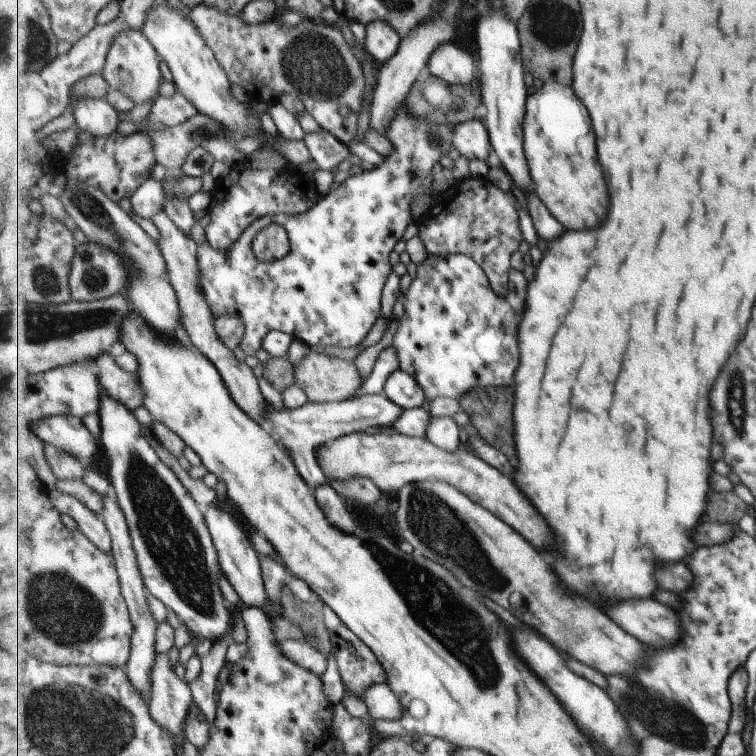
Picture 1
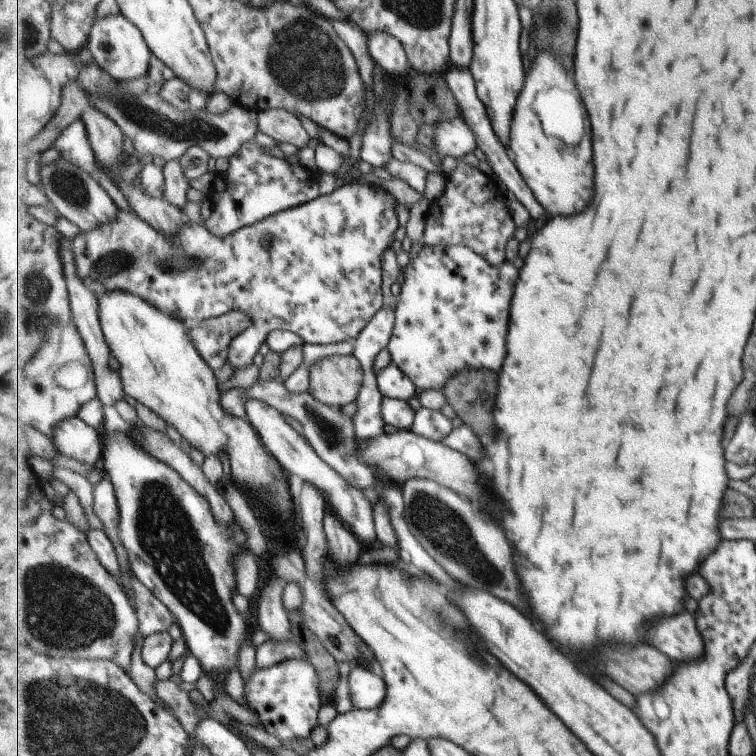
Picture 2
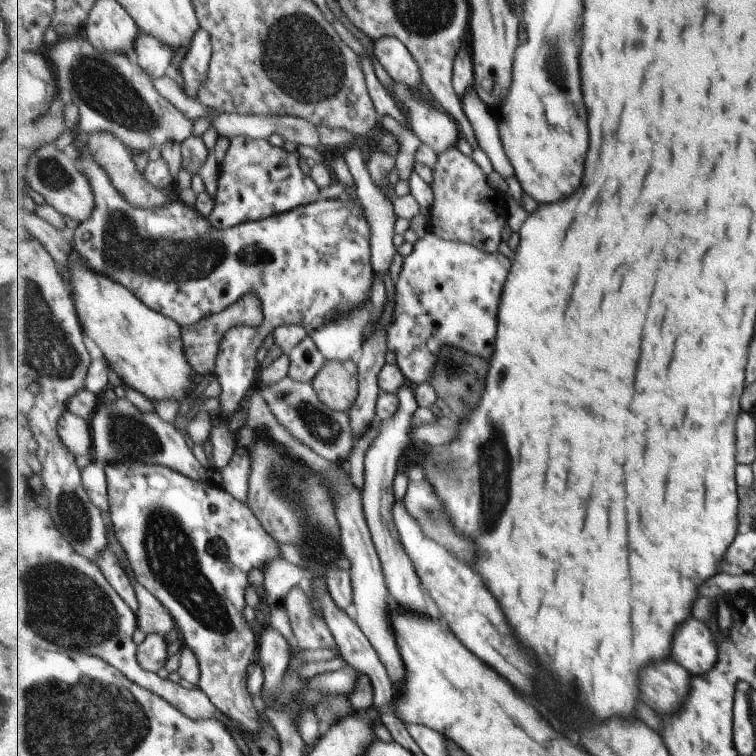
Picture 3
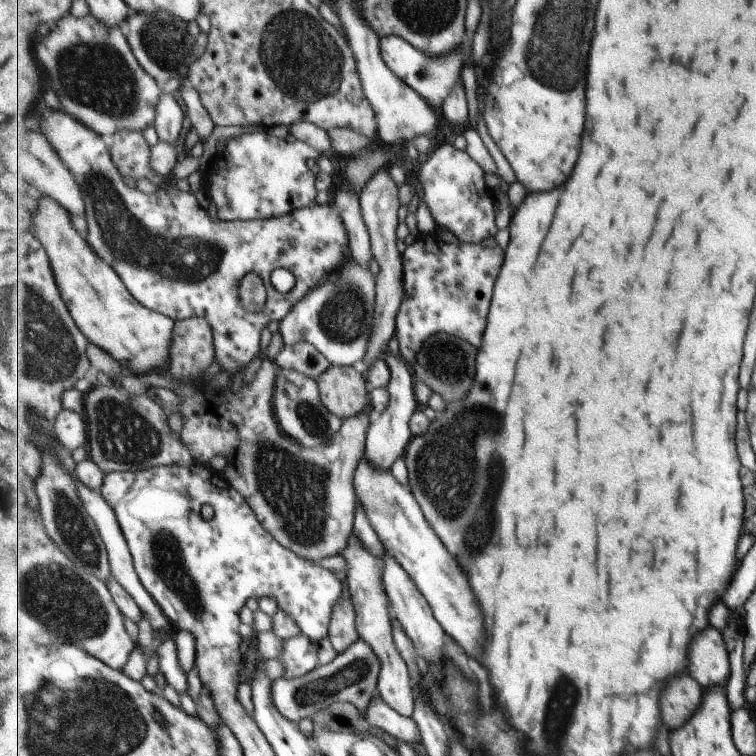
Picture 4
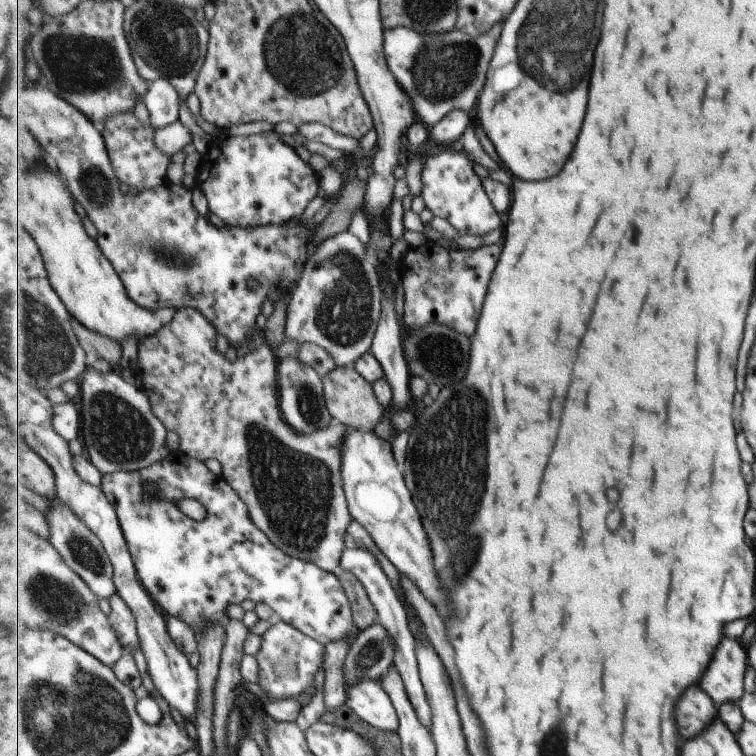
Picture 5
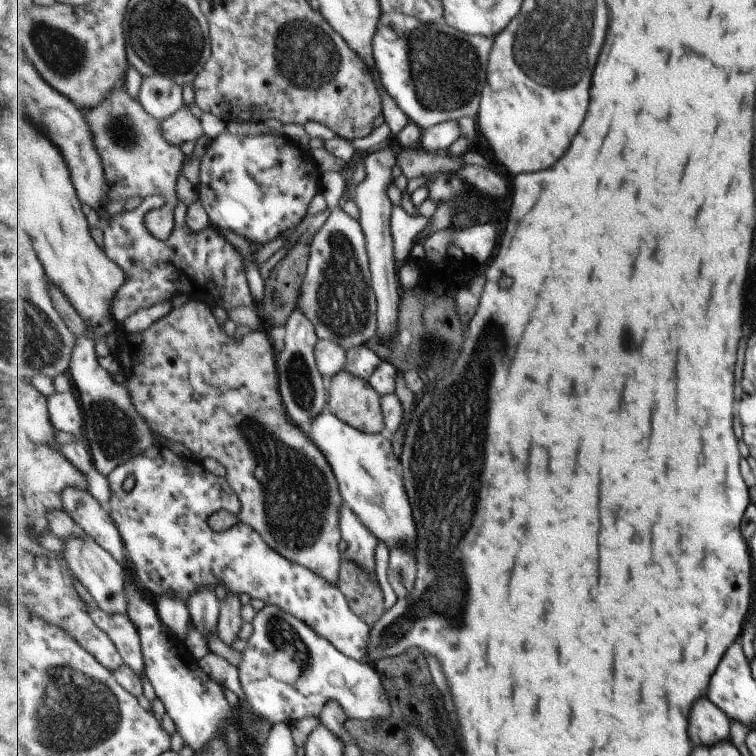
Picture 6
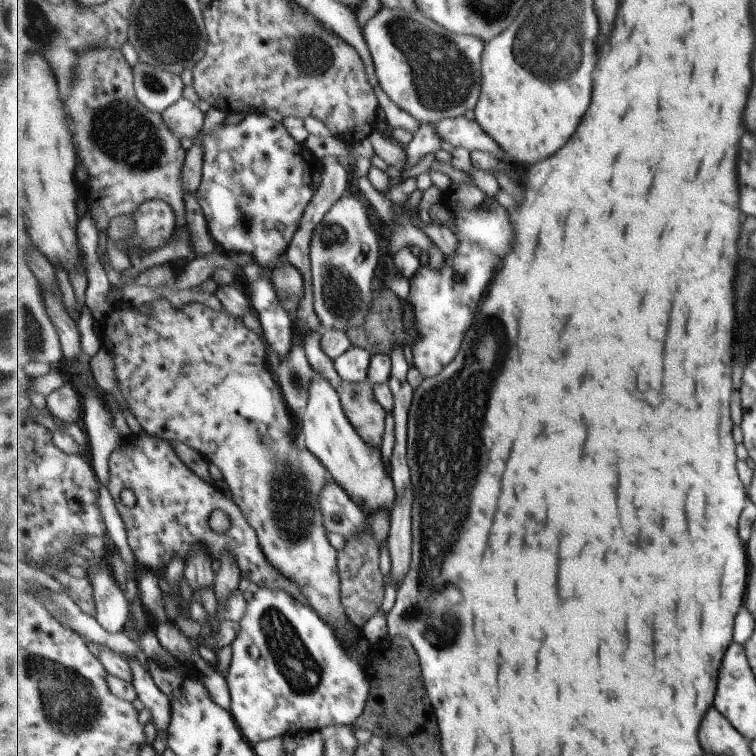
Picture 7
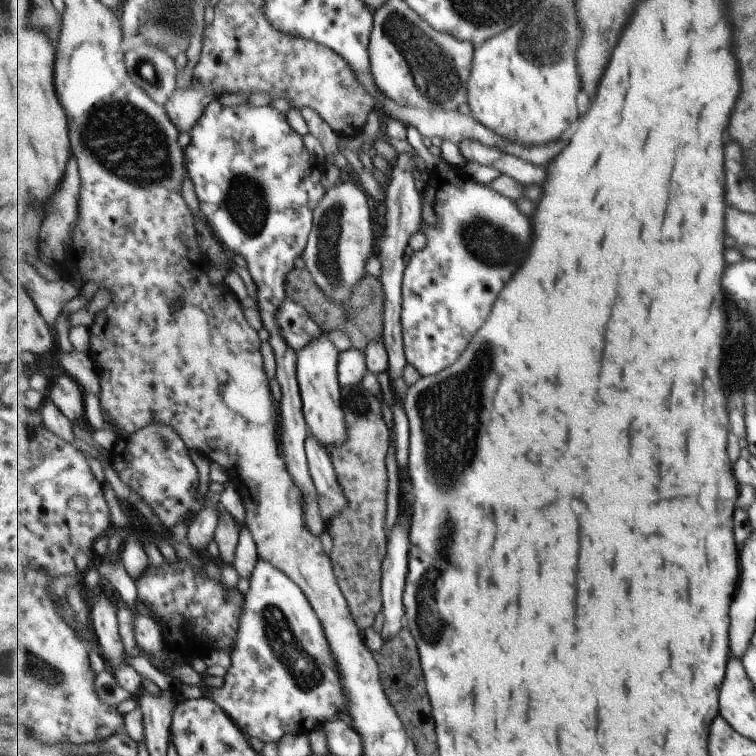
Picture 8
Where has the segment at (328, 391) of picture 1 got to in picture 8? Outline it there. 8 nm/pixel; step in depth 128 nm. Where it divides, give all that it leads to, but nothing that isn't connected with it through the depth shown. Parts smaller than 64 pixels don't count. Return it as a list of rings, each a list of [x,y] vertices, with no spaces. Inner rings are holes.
[[[362,383],[342,388],[342,406],[349,437],[343,445],[329,449],[328,452],[348,504],[329,524],[328,533],[333,543],[330,558],[350,612],[361,634],[365,635],[375,624],[377,614],[384,608],[382,571],[388,552],[387,454],[391,448],[392,436],[381,412],[381,402]]]

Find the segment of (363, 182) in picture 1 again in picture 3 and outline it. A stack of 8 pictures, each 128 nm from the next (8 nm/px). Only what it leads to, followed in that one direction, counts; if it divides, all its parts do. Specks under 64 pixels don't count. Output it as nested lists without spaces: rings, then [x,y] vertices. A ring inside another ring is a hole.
[[[69,141],[63,143],[64,146],[74,155],[75,159],[80,163],[81,168],[85,174],[89,176],[89,182],[91,182],[91,188],[93,188],[93,194],[95,194],[95,210],[93,210],[93,216],[86,220],[86,222],[79,223],[74,230],[74,248],[79,257],[79,260],[85,260],[85,264],[91,267],[91,270],[96,270],[99,274],[109,276],[109,278],[115,279],[115,282],[123,282],[129,290],[135,290],[135,294],[139,294],[139,298],[143,298],[143,302],[147,302],[147,306],[151,306],[153,310],[159,310],[161,314],[167,314],[171,316],[171,319],[175,319],[181,326],[191,326],[197,324],[204,318],[222,313],[225,309],[231,308],[233,305],[237,305],[239,301],[243,300],[247,294],[255,294],[259,296],[261,300],[261,306],[263,307],[264,320],[256,327],[238,326],[226,334],[226,337],[222,340],[220,346],[215,376],[221,386],[221,394],[219,400],[221,400],[221,410],[223,414],[229,418],[233,416],[239,410],[243,398],[248,396],[254,391],[254,385],[260,375],[261,364],[257,364],[257,350],[263,346],[263,340],[273,334],[280,326],[303,326],[309,336],[319,330],[321,326],[327,326],[331,322],[341,320],[345,318],[347,314],[351,314],[351,310],[363,310],[363,306],[367,306],[367,302],[371,301],[371,286],[373,286],[373,276],[375,276],[373,268],[373,258],[371,254],[371,226],[367,222],[367,216],[365,216],[365,210],[363,210],[363,204],[357,197],[340,196],[336,199],[321,198],[319,201],[300,206],[298,209],[290,210],[286,213],[273,215],[258,221],[247,221],[243,224],[238,224],[230,229],[217,230],[212,227],[208,218],[203,218],[195,207],[187,206],[180,200],[173,201],[171,204],[165,204],[161,208],[137,208],[137,206],[131,206],[131,203],[111,182],[110,174],[107,174],[107,170],[99,164],[98,159],[91,154],[90,146],[87,143],[81,144],[79,150],[71,150]]]

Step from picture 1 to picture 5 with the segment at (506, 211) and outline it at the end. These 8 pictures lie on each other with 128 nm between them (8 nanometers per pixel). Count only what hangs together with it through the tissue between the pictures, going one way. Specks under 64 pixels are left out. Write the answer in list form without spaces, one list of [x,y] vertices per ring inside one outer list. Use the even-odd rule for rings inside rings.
[[[447,150],[429,157],[421,172],[425,207],[431,209],[434,216],[445,218],[461,236],[489,234],[489,230],[497,230],[503,226],[501,216],[489,200],[487,192],[482,191],[483,184],[473,170],[473,162],[464,150]]]

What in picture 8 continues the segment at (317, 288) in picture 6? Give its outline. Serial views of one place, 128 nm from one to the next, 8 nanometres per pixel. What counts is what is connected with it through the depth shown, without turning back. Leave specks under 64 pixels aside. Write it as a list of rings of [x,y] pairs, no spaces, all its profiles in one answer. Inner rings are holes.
[[[343,180],[326,192],[326,197],[314,211],[314,230],[311,232],[307,250],[303,258],[307,270],[315,278],[316,284],[328,295],[331,301],[350,301],[353,286],[367,273],[367,260],[373,256],[375,248],[373,230],[373,210],[367,192],[360,182]]]

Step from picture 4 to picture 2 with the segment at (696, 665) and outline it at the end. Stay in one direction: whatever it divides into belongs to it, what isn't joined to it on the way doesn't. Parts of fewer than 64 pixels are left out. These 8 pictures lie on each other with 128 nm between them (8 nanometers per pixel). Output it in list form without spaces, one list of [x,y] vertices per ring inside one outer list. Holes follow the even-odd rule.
[[[681,612],[665,622],[659,620],[649,630],[649,642],[675,662],[695,662],[705,654],[705,642],[693,614]]]

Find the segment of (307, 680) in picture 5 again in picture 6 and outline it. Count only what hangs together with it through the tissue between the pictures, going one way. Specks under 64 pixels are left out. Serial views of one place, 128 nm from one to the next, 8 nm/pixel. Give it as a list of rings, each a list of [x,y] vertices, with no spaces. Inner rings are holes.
[[[265,605],[263,609],[257,611],[257,616],[252,624],[255,628],[247,640],[246,649],[241,652],[242,660],[238,667],[247,701],[245,706],[238,710],[242,712],[240,717],[244,717],[245,729],[251,740],[257,738],[255,724],[259,720],[267,720],[273,727],[281,722],[290,725],[297,720],[303,720],[305,716],[320,719],[323,710],[331,700],[337,700],[341,704],[341,708],[345,710],[345,714],[352,720],[391,718],[391,709],[393,708],[391,696],[381,685],[379,673],[372,665],[349,658],[330,639],[323,638],[323,635],[317,634],[306,622],[295,618],[294,614],[281,610],[279,606]]]

